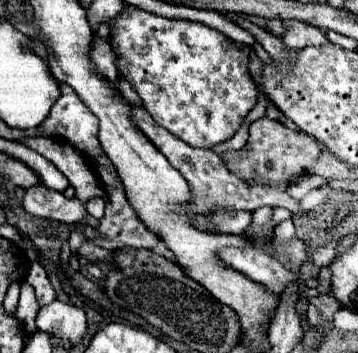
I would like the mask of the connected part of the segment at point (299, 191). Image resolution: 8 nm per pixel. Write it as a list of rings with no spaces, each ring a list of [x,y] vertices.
[[[302,175],[300,179],[296,179],[296,183],[290,183],[290,185],[286,185],[286,193],[288,195],[292,195],[294,199],[300,199],[300,197],[304,197],[306,193],[310,193],[312,189],[316,189],[316,187],[322,187],[326,183],[326,179],[322,179],[322,177],[318,177],[318,175]]]

